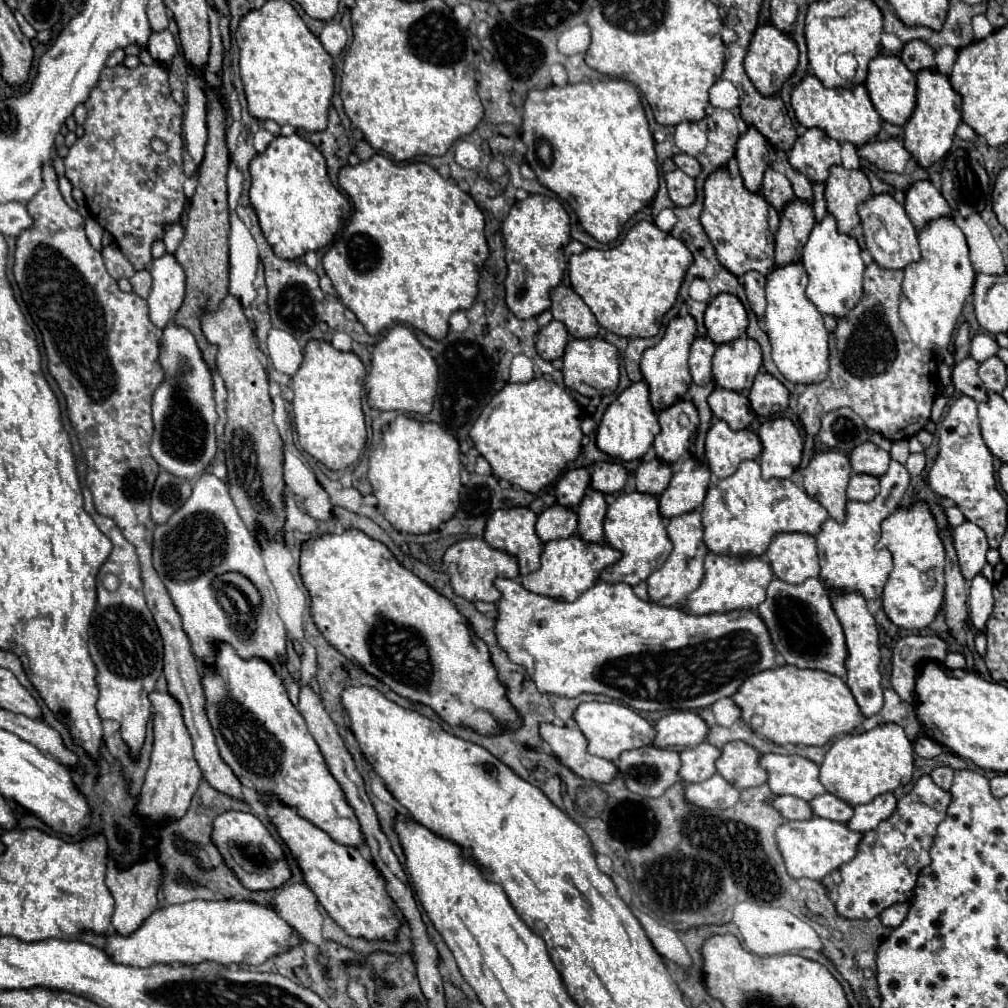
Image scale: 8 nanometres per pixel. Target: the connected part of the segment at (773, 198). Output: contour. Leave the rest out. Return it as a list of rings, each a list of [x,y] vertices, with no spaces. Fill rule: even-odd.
[[[769,168],[769,170],[765,172],[761,194],[765,196],[765,200],[767,200],[773,208],[777,208],[777,212],[783,212],[785,206],[795,198],[793,188],[791,188],[791,182],[789,182],[783,174],[775,172],[773,168]]]

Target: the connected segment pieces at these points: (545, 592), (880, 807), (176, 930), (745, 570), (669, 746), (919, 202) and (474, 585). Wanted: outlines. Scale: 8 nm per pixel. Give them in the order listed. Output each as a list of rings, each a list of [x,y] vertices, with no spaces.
[[[577,534],[561,540],[551,540],[545,544],[545,550],[541,554],[541,568],[521,576],[519,582],[523,584],[525,590],[565,602],[577,600],[585,590],[589,590],[597,578],[599,572],[611,564],[615,564],[621,558],[621,552],[605,546],[605,544],[595,544],[595,542],[585,542]]]
[[[883,794],[883,796],[877,796],[873,802],[869,804],[861,804],[857,808],[853,808],[853,818],[847,822],[847,828],[849,830],[855,830],[855,832],[869,832],[873,828],[877,828],[877,824],[881,820],[887,820],[897,808],[897,800],[893,794]]]
[[[191,900],[155,910],[137,932],[119,936],[111,932],[105,952],[119,964],[149,966],[149,964],[201,964],[217,962],[261,966],[265,960],[291,950],[295,930],[271,906],[237,900]]]
[[[707,554],[705,558],[705,578],[701,586],[687,596],[683,612],[701,616],[715,612],[731,612],[731,610],[757,610],[757,606],[765,600],[765,590],[773,580],[771,566],[755,556],[733,558],[733,556],[715,556]]]
[[[689,710],[665,714],[653,724],[653,728],[657,732],[653,746],[675,752],[683,752],[685,748],[693,748],[705,742],[709,732],[707,724],[695,712]]]
[[[927,180],[915,182],[907,192],[905,192],[905,210],[913,222],[913,226],[921,232],[929,222],[949,216],[951,218],[951,208],[947,200],[941,196],[941,192]]]
[[[467,538],[467,540],[459,540],[453,546],[447,548],[447,552],[443,554],[443,564],[447,568],[451,586],[455,590],[457,596],[469,600],[469,602],[499,602],[501,592],[493,586],[493,580],[503,576],[503,578],[517,578],[519,576],[519,566],[517,566],[517,558],[491,548],[485,540],[481,538]]]

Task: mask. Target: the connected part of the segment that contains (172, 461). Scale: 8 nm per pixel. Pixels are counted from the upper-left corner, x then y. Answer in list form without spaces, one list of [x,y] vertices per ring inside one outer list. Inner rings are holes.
[[[173,320],[163,328],[159,350],[159,364],[165,378],[153,394],[155,432],[151,440],[151,456],[169,474],[193,480],[205,472],[217,452],[215,424],[219,416],[213,398],[213,372],[205,364],[193,334]]]

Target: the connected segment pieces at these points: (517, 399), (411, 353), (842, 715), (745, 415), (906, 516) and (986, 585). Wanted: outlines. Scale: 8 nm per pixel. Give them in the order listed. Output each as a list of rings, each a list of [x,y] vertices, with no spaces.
[[[535,378],[525,384],[507,384],[499,390],[483,408],[469,436],[479,454],[489,462],[495,478],[537,494],[579,456],[581,420],[583,412],[565,388],[553,380]]]
[[[397,324],[379,344],[375,344],[371,354],[371,372],[367,376],[365,388],[371,408],[429,414],[437,392],[437,364],[429,350],[423,348],[415,338],[415,334],[407,326]]]
[[[787,664],[747,678],[733,700],[747,724],[751,724],[753,716],[763,716],[765,724],[757,732],[777,744],[823,746],[837,736],[853,732],[865,720],[849,686],[841,678],[823,670],[801,670]]]
[[[715,388],[707,402],[713,416],[725,420],[733,430],[745,430],[753,420],[753,410],[745,394],[725,388]]]
[[[917,502],[911,508],[897,508],[883,522],[881,542],[895,556],[893,572],[883,590],[883,608],[893,624],[907,630],[927,628],[941,604],[943,604],[943,568],[945,568],[945,548],[941,546],[935,518],[931,516],[927,504]]]
[[[977,574],[969,586],[971,624],[977,630],[983,630],[991,610],[993,610],[993,584],[983,574]]]

